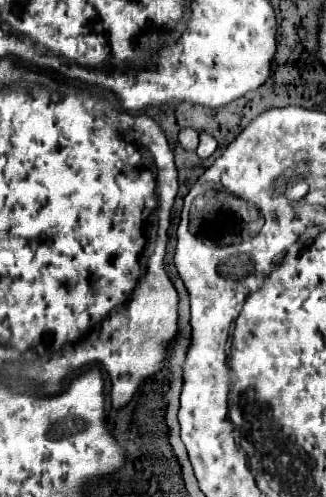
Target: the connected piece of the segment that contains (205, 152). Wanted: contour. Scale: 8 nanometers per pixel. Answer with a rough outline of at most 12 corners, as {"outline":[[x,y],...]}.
{"outline":[[211,134],[199,136],[199,158],[209,158],[217,148]]}

